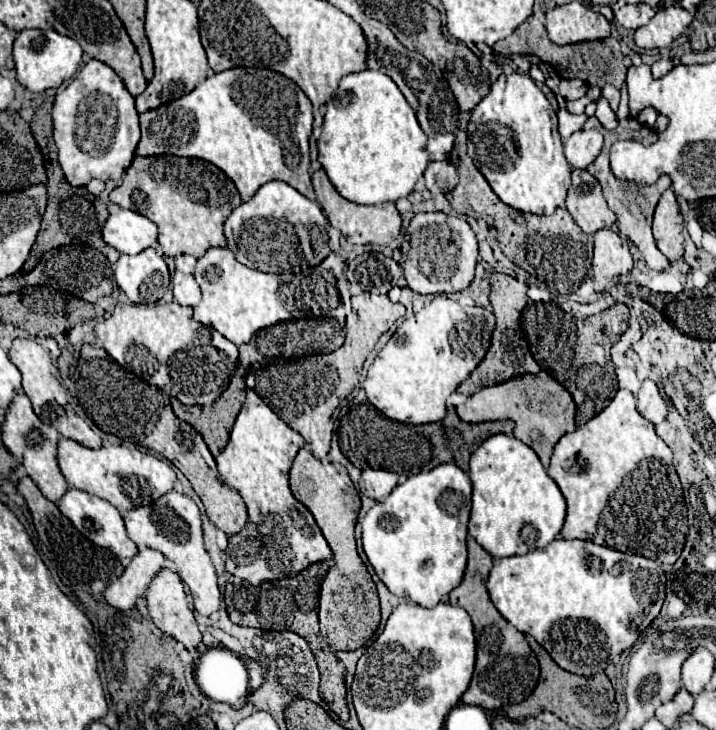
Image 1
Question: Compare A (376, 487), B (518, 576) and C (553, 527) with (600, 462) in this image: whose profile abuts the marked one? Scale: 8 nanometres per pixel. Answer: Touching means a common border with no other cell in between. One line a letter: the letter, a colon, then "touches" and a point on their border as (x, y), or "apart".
A: apart
B: touches (611, 548)
C: touches (562, 496)

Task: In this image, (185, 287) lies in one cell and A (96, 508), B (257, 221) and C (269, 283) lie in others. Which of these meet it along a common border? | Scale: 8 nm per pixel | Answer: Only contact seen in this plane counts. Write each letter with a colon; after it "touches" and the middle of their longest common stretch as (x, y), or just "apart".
A: apart
B: apart
C: touches (199, 289)

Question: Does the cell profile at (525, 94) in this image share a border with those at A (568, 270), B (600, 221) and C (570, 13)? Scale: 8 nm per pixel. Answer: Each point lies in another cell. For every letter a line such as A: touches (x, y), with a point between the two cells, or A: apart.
A: touches (494, 191)
B: touches (569, 186)
C: apart

